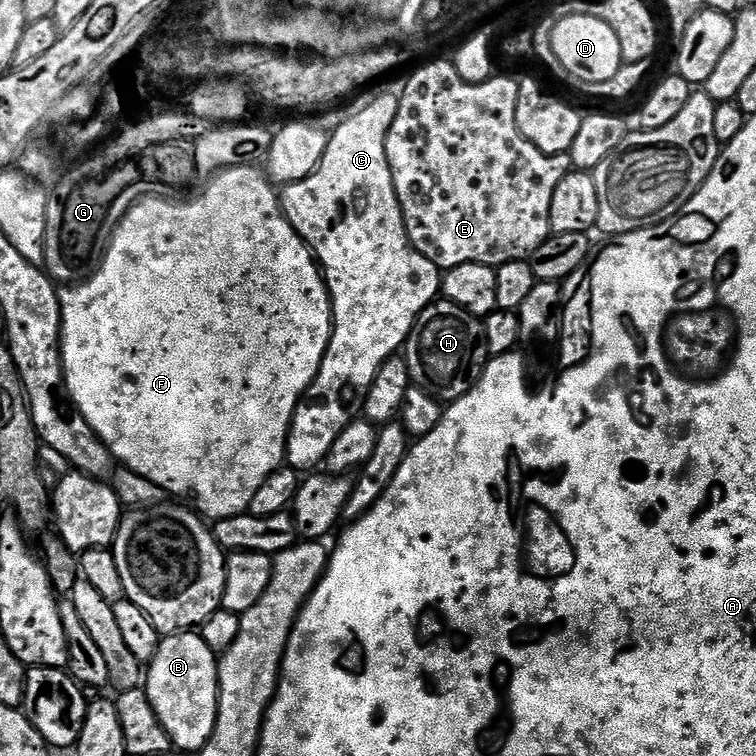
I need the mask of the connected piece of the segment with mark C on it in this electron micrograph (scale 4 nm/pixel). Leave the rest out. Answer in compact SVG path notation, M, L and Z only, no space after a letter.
M380 96L377 100L372 100L365 106L361 112L353 114L349 120L344 120L328 137L328 145L320 159L320 165L312 171L305 180L299 180L293 184L283 185L282 188L282 211L285 218L290 222L290 226L294 226L294 230L304 241L308 243L312 250L313 256L316 258L317 264L323 275L325 284L328 285L328 297L332 299L332 337L326 346L326 354L320 363L318 374L312 379L312 385L304 391L300 397L300 404L296 408L296 413L292 416L292 425L288 431L288 450L286 453L287 467L297 470L316 470L327 461L330 454L330 446L334 446L334 438L338 438L338 434L342 434L342 430L346 430L348 423L361 411L366 394L370 390L370 386L374 382L374 378L378 374L378 370L386 363L390 357L397 355L407 345L408 335L412 333L414 322L418 318L418 314L422 314L422 310L426 310L426 306L437 299L442 292L442 272L437 268L434 262L430 262L430 258L426 258L420 253L419 248L410 242L408 231L404 225L404 215L402 214L402 206L398 202L398 194L394 190L394 178L390 174L390 166L386 158L386 138L390 126L396 117L396 111L400 105L399 99L393 96Z

